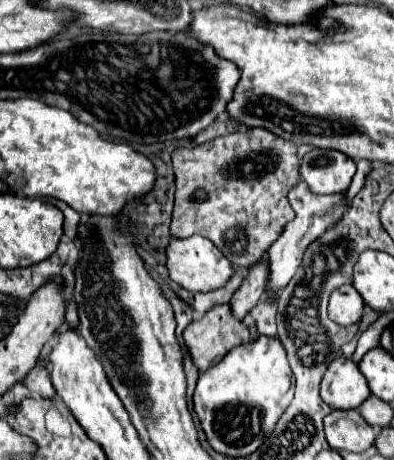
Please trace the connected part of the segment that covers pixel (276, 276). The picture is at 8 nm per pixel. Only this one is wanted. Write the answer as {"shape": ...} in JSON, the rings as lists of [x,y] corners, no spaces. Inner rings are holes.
{"shape":[[[299,182],[289,192],[289,202],[291,202],[291,208],[295,210],[295,218],[283,228],[277,242],[269,248],[269,280],[267,280],[267,288],[265,288],[265,302],[269,302],[269,304],[277,300],[281,290],[293,278],[295,270],[301,264],[301,258],[303,258],[303,252],[307,250],[307,246],[313,240],[317,240],[327,228],[341,222],[341,218],[345,216],[345,212],[349,210],[349,204],[351,204],[349,198],[345,196],[345,192],[335,194],[335,196],[317,196],[317,194],[309,192],[309,186],[305,182]]]}

